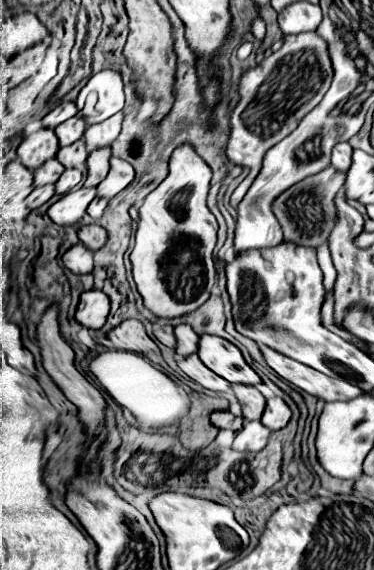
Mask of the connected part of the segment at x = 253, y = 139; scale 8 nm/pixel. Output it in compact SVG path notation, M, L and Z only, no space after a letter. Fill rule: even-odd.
M314 33L284 37L282 49L274 51L262 63L242 73L238 85L240 101L232 111L232 135L226 145L226 157L240 167L248 167L250 173L234 189L230 197L232 207L240 203L240 199L246 195L248 187L256 179L262 167L264 153L298 127L302 117L322 101L330 83L332 59L328 55L328 43L324 43L324 39Z

